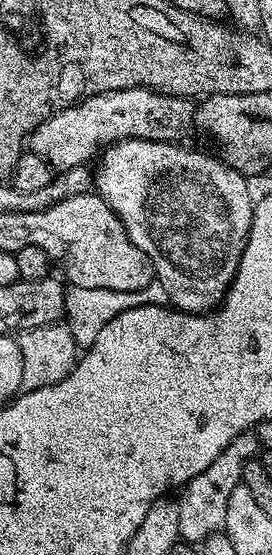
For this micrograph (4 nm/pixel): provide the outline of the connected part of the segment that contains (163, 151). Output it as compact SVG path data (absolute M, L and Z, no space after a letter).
M133 139L115 141L101 154L102 166L99 167L98 173L96 169L96 193L97 196L103 197L107 201L112 212L121 219L132 243L136 243L136 247L140 247L140 251L144 251L144 255L154 264L155 278L164 287L164 291L168 291L170 305L183 313L202 315L213 310L225 298L227 289L234 281L234 276L238 274L238 264L242 253L246 250L246 241L250 237L254 201L252 196L250 197L250 185L246 182L249 180L243 174L237 173L232 166L223 164L217 156L208 157L204 153L197 153L194 149L181 149L182 147L181 144L169 141L135 141Z

